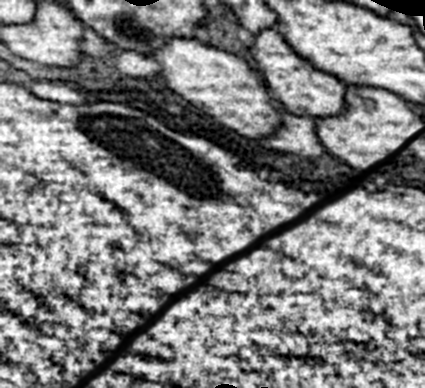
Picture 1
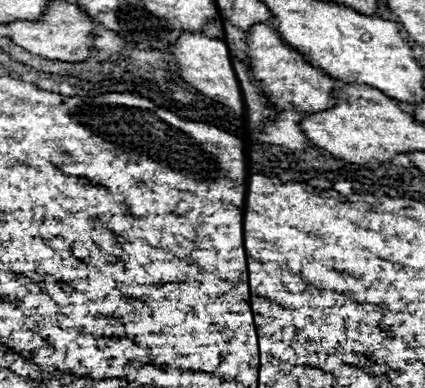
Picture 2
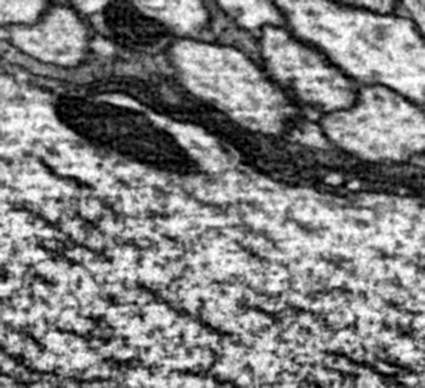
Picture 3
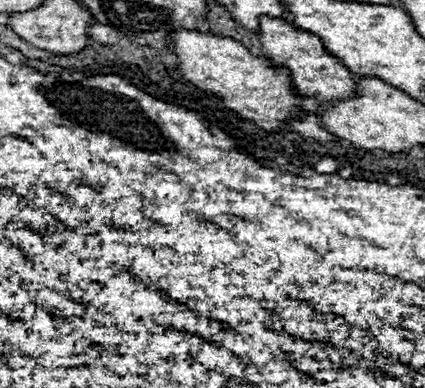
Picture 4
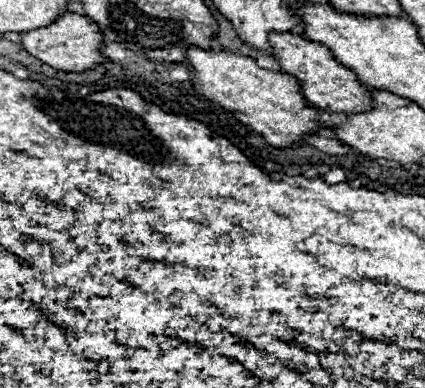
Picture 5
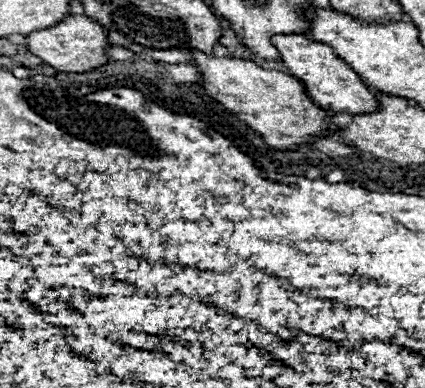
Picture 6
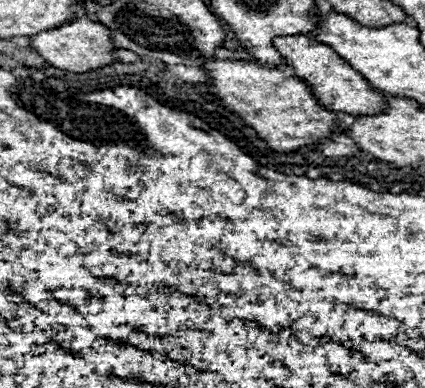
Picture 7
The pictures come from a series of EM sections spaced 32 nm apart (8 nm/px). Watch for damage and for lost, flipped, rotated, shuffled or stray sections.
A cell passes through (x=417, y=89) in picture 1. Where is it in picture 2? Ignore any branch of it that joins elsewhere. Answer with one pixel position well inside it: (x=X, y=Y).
(x=362, y=51)

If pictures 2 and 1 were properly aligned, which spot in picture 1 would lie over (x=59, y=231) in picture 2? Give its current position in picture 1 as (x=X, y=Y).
(x=55, y=238)

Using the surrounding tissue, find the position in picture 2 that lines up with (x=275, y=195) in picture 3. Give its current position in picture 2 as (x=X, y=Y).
(x=262, y=197)

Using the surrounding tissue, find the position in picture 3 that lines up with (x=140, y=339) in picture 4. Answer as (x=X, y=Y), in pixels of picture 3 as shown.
(x=152, y=353)

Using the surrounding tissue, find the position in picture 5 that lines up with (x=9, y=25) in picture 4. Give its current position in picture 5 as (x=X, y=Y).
(x=16, y=42)

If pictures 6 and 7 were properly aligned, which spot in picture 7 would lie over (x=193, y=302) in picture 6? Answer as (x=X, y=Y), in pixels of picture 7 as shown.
(x=193, y=302)

